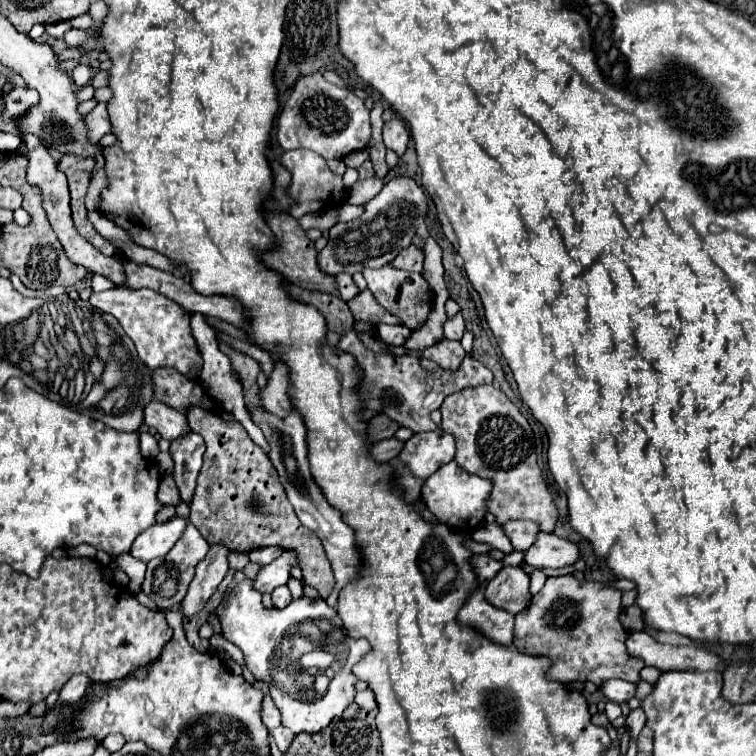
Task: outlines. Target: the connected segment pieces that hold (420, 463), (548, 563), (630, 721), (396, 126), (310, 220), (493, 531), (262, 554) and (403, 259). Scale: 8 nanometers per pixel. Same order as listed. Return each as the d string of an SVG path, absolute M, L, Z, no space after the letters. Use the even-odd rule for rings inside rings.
M441 431L415 433L409 441L405 441L397 459L405 463L417 479L427 479L441 465L449 463L455 455L455 439Z
M537 533L535 543L523 551L525 563L543 569L543 567L565 567L573 565L579 559L579 549L567 539L555 537L553 533Z
M639 707L639 709L633 709L633 711L627 715L627 725L629 725L629 729L631 729L631 737L637 739L639 731L641 731L643 725L645 725L645 711L641 711L641 707Z
M393 117L391 121L385 123L385 127L383 127L383 141L397 155L405 153L407 141L409 141L409 131L407 131L405 123L399 117Z
M325 211L325 213L319 213L319 215L305 215L299 219L299 225L305 227L305 231L309 229L321 229L321 231L327 231L331 229L333 225L337 223L337 217L335 217L335 211Z
M483 523L483 525L479 525L479 527L471 533L471 537L473 537L475 541L487 543L487 545L491 545L493 549L500 550L505 554L509 554L513 551L510 540L497 523Z
M263 547L263 549L253 549L253 551L249 553L249 557L251 557L251 561L255 561L255 563L259 563L259 565L269 565L269 563L275 561L281 553L283 553L283 549L279 549L279 547Z
M409 245L405 251L401 251L393 261L393 267L405 269L405 271L415 271L423 273L423 251L417 245Z

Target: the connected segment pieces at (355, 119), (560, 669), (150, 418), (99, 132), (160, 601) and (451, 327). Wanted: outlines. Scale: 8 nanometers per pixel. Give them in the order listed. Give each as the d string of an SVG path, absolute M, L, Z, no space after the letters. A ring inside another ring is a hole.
M311 73L303 75L289 99L285 101L285 107L277 115L277 143L283 149L297 149L305 147L311 151L317 151L325 159L343 159L351 151L365 149L371 141L371 123L369 123L369 109L365 107L363 99L355 97L349 89L341 89L323 75Z
M571 575L549 577L543 589L533 595L531 605L515 615L515 647L521 653L535 655L535 657L549 657L551 667L547 671L547 679L569 683L569 681L591 681L599 687L605 679L625 679L625 681L639 681L639 671L643 669L639 659L633 659L625 651L627 631L619 623L621 613L621 591L607 587L605 583L597 581L577 581Z
M151 401L149 405L145 405L143 423L149 429L155 429L163 439L169 439L169 441L189 431L189 425L185 423L185 413L157 401Z
M97 103L97 107L87 113L87 125L89 129L89 137L93 139L93 143L97 143L103 135L111 133L111 119L107 113L107 103Z
M187 525L181 539L171 547L171 551L165 557L157 557L147 563L145 581L141 587L143 593L147 593L163 609L171 609L173 605L179 605L187 593L187 587L193 579L197 563L207 555L207 549L209 549L209 543L201 537L201 533L193 525Z
M455 315L455 317L449 317L443 325L443 335L445 339L457 339L461 341L463 337L463 331L465 331L465 321L461 315Z

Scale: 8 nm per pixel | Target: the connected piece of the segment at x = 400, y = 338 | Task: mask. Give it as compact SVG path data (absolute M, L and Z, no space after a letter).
M379 325L377 327L379 337L389 343L389 345L403 345L405 339L411 335L411 329L407 329L405 325Z

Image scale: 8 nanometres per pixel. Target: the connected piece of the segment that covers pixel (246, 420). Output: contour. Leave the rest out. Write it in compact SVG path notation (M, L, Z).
M193 313L193 317L191 317L191 331L193 331L193 337L195 337L195 341L197 341L197 347L199 347L201 355L203 355L203 369L201 369L201 375L199 375L199 383L203 385L203 389L207 391L207 395L215 397L215 399L223 405L223 409L229 409L229 411L235 415L235 419L247 429L249 437L251 437L265 453L269 453L269 451L271 451L269 443L265 443L265 437L263 437L261 429L251 421L251 415L249 415L249 411L245 409L245 403L243 403L243 399L241 399L241 383L231 377L233 367L231 367L231 363L229 363L229 357L223 355L223 353L219 351L219 347L217 347L215 329L205 323L205 317L203 317L201 313Z

